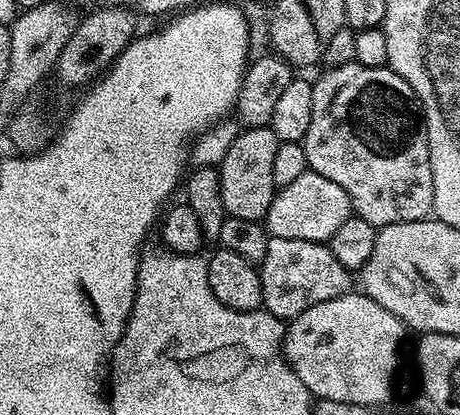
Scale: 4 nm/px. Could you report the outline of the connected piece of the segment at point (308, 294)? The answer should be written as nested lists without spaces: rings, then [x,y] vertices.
[[[293,237],[271,238],[269,249],[265,249],[265,257],[259,267],[259,276],[263,286],[263,307],[271,315],[284,321],[295,319],[313,305],[321,305],[321,301],[333,301],[333,297],[341,297],[352,290],[352,272],[347,271],[345,265],[341,265],[341,261],[337,261],[337,257],[333,257],[327,243],[301,241]]]

